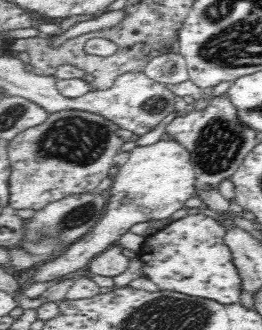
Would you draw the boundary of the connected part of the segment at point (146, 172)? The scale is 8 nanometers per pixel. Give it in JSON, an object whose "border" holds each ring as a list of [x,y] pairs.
{"border":[[[164,137],[151,145],[135,146],[130,150],[127,162],[117,167],[113,183],[106,191],[107,207],[99,223],[58,257],[40,263],[35,275],[31,277],[31,283],[55,282],[75,274],[96,255],[117,244],[117,239],[133,225],[167,220],[176,211],[186,210],[195,202],[195,176],[189,152],[180,143]]]}

